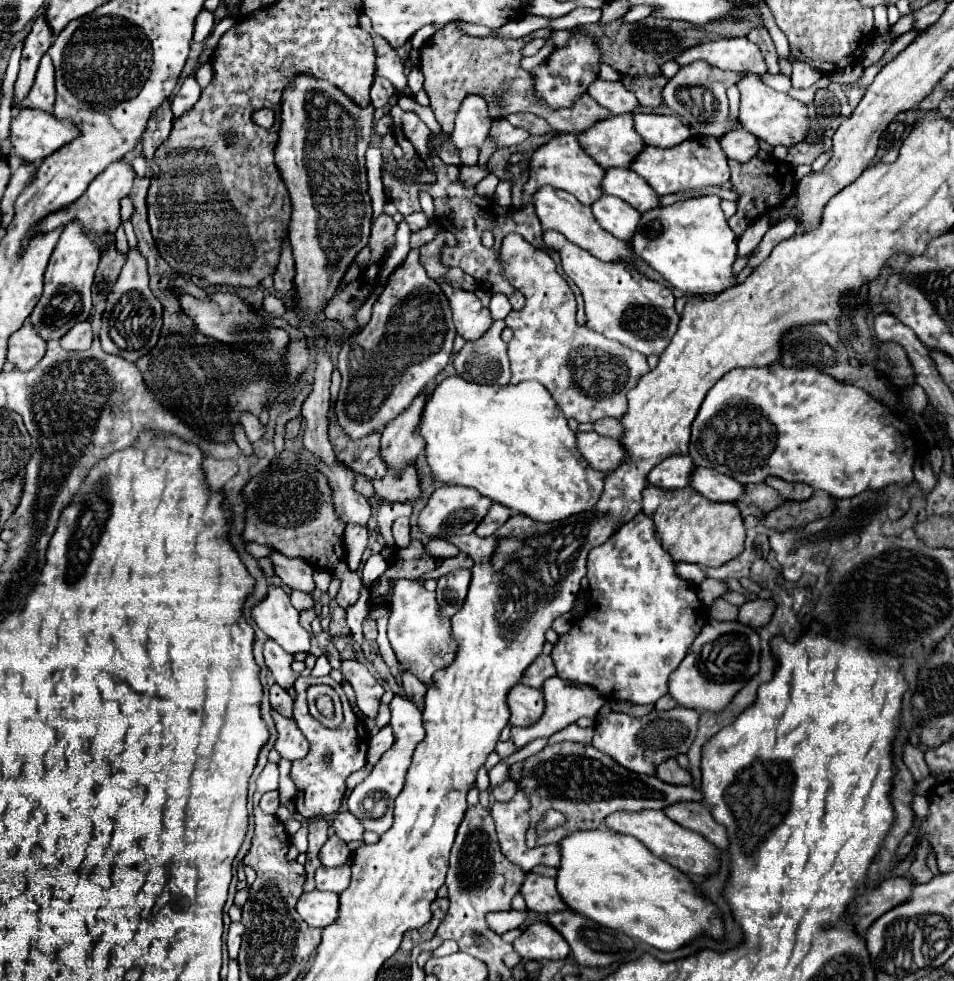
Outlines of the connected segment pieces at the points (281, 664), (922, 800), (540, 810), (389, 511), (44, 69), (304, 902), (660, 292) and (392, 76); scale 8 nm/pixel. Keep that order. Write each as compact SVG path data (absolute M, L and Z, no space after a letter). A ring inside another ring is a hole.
M268 639L266 645L264 645L264 657L266 657L266 667L270 669L276 683L286 691L290 687L294 687L294 681L298 677L292 671L292 661L294 659L284 649L280 649L280 645L276 645L272 639Z
M915 796L913 800L913 810L919 819L924 819L928 815L929 801L927 796Z
M558 743L552 747L544 747L538 755L526 759L524 763L524 779L518 783L518 789L522 789L530 799L530 817L532 817L532 827L528 835L528 847L536 845L548 845L554 841L560 841L560 837L566 837L568 833L574 831L586 831L586 829L596 829L604 823L604 817L608 817L614 811L646 811L646 809L666 809L668 805L680 803L680 801L704 801L702 793L692 787L678 787L678 785L668 785L660 781L658 777L648 777L648 775L638 775L638 773L628 773L628 769L620 767L616 761L612 761L608 755L600 753L594 745L582 745L582 743ZM548 809L556 809L566 815L566 823L536 837L536 823Z
M378 501L377 529L386 541L388 547L394 546L391 526L398 517L410 517L412 507L402 503L390 503L390 501Z
M44 55L40 61L40 67L38 67L38 73L36 73L36 81L30 89L30 95L20 103L20 107L52 111L54 109L54 97L56 97L54 67L52 67L52 59L48 55Z
M314 889L300 897L296 909L308 925L324 929L338 921L338 895Z
M546 231L546 247L552 247L560 253L562 257L562 267L564 273L576 283L576 287L580 289L584 303L586 303L586 317L588 317L588 327L602 333L608 339L616 339L622 345L642 353L642 355L662 355L662 351L668 347L670 339L676 333L676 325L678 325L678 313L676 313L676 297L672 293L670 287L666 287L664 283L652 281L642 273L634 273L632 269L628 269L628 265L624 263L604 263L604 261L596 261L594 255L590 255L588 251L580 249L578 245L572 245L564 235L556 233L556 231Z
M362 15L362 21L360 21L362 29L366 29L372 39L374 39L374 51L376 51L376 75L380 77L386 77L398 93L403 94L404 87L406 87L406 75L404 75L404 63L402 59L398 57L398 53L394 49L390 49L388 43L384 43L384 39L380 35L376 35L370 27L370 21L368 17Z

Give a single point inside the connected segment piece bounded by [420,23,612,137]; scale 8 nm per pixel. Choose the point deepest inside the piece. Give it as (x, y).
(455, 64)

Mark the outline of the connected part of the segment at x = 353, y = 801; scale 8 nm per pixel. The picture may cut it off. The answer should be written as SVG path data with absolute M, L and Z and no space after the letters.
M396 695L390 703L390 711L392 711L390 727L392 727L392 733L394 733L394 745L382 755L382 759L376 763L376 767L366 777L366 781L360 783L348 797L350 813L362 821L366 831L374 831L378 835L386 833L394 823L394 799L404 789L406 771L408 771L408 765L412 761L412 753L416 751L416 745L420 745L420 741L424 739L422 713L412 701Z

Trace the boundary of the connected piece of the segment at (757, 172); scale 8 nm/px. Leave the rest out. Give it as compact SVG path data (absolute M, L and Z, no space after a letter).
M754 157L748 163L728 161L728 165L732 171L732 177L730 177L732 189L736 189L740 193L738 213L732 219L728 219L728 223L730 223L732 231L738 235L742 235L750 223L760 219L762 215L770 213L772 209L780 207L794 193L794 171L792 171L792 167L788 167L782 161L772 159L766 163L766 161L760 161L758 157Z

